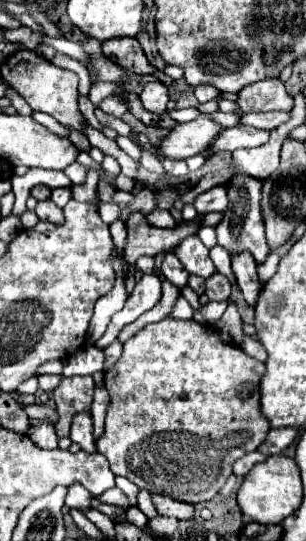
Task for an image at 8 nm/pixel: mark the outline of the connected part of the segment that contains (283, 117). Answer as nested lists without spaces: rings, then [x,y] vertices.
[[[264,112],[264,114],[246,114],[240,118],[240,124],[250,124],[256,128],[266,128],[266,130],[274,130],[276,126],[284,124],[290,120],[290,112]]]

